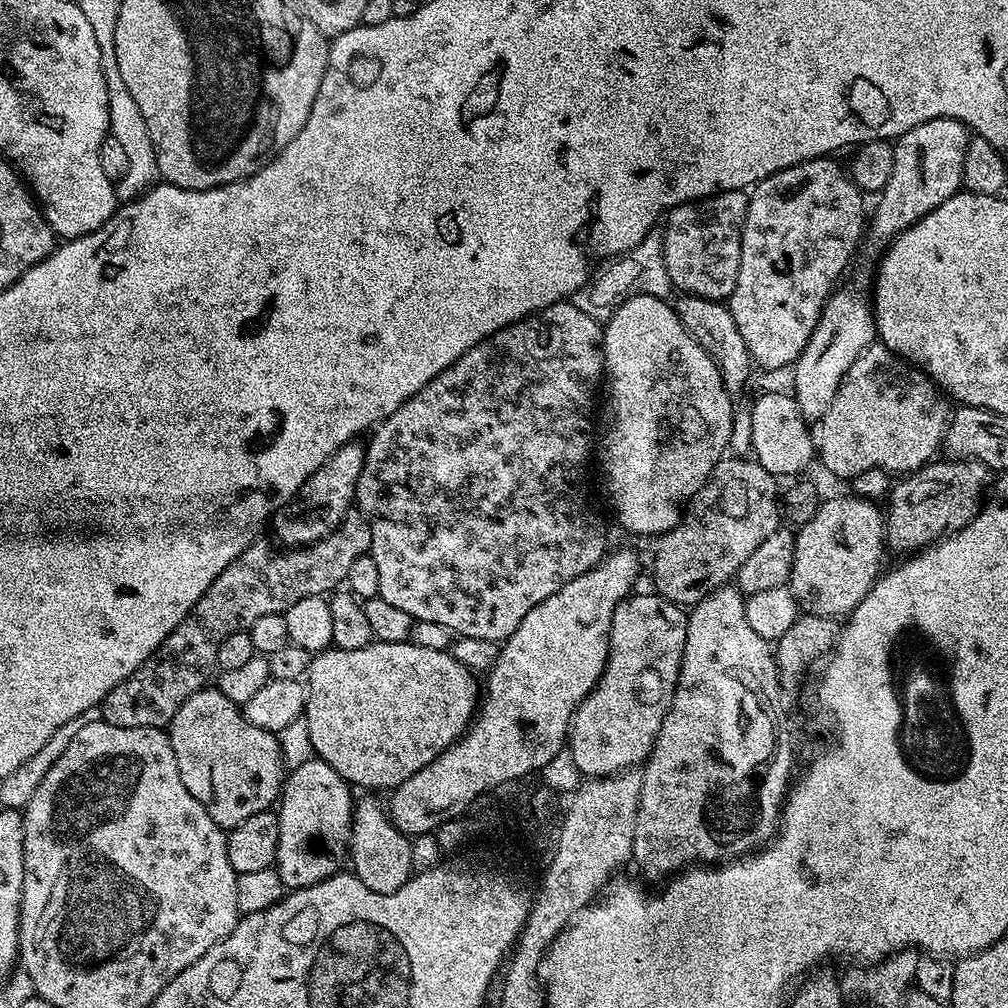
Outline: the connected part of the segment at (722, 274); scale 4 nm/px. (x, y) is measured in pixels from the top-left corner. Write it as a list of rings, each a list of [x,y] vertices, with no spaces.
[[[744,190],[719,192],[701,200],[691,200],[688,204],[679,204],[667,213],[662,224],[662,229],[664,228],[662,239],[666,274],[670,274],[673,289],[689,296],[701,296],[707,300],[727,301],[738,282],[738,262],[742,258],[740,231],[744,228],[748,198],[749,193]]]

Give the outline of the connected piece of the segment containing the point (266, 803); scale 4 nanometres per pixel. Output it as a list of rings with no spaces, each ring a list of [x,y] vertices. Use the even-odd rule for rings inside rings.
[[[205,686],[190,694],[190,698],[178,706],[166,731],[174,750],[174,758],[178,758],[178,770],[182,774],[182,782],[186,782],[186,790],[190,790],[190,794],[202,802],[206,814],[214,818],[219,828],[237,828],[246,822],[246,818],[254,818],[254,814],[269,811],[277,803],[286,779],[277,733],[254,726],[254,722],[244,717],[241,705],[230,702],[230,698],[226,698],[226,694],[222,694],[219,688]]]

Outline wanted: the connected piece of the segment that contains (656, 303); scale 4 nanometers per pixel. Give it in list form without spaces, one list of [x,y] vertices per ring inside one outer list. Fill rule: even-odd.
[[[631,296],[622,306],[614,310],[614,314],[603,325],[604,334],[604,376],[606,377],[606,392],[608,401],[604,404],[604,425],[599,425],[598,439],[594,444],[594,460],[600,463],[604,471],[604,480],[608,483],[608,492],[612,495],[612,508],[616,511],[616,520],[628,532],[636,536],[652,536],[659,538],[679,522],[681,515],[694,494],[707,482],[708,475],[714,466],[725,459],[728,452],[728,439],[732,429],[733,397],[724,388],[720,371],[715,362],[698,346],[698,342],[682,326],[680,317],[676,315],[673,305],[667,299],[659,296]]]

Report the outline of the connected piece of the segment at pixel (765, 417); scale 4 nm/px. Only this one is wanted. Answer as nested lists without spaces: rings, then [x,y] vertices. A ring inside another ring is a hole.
[[[764,392],[751,401],[750,438],[751,455],[756,463],[777,478],[796,478],[811,460],[814,460],[814,432],[809,421],[798,410],[795,395],[784,392]]]

